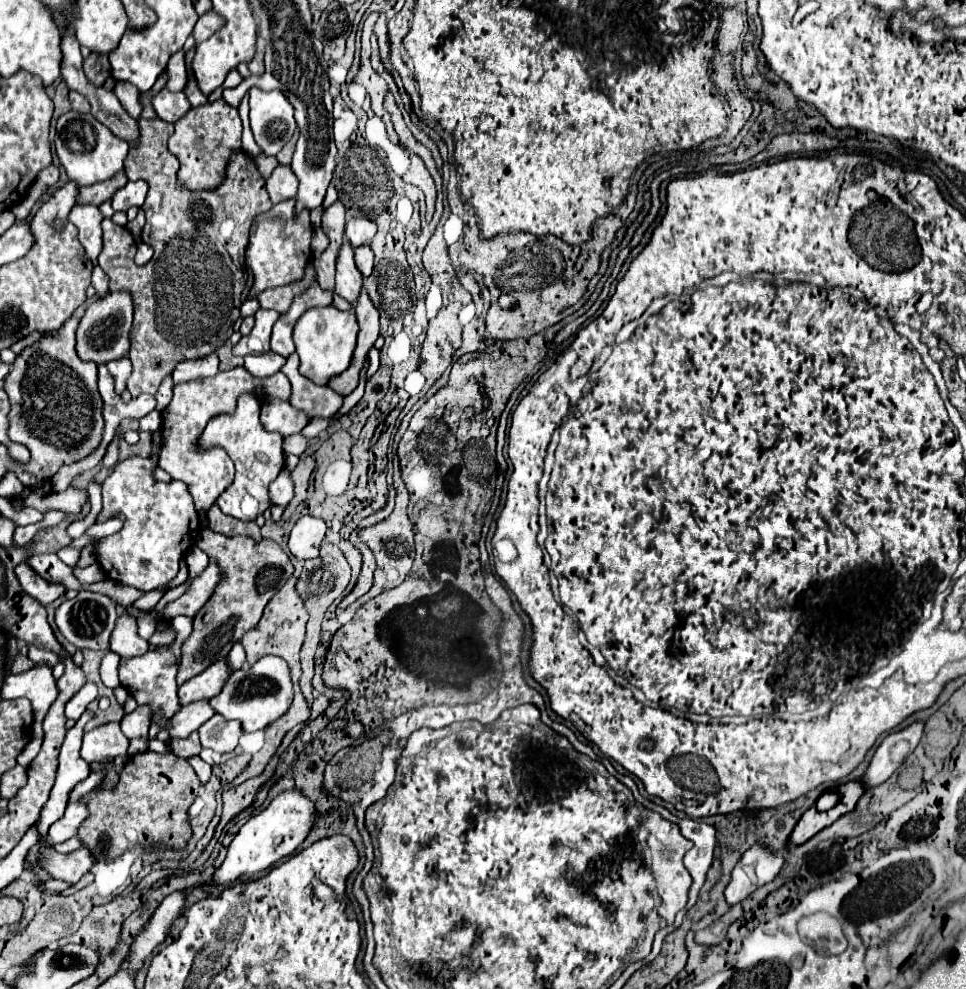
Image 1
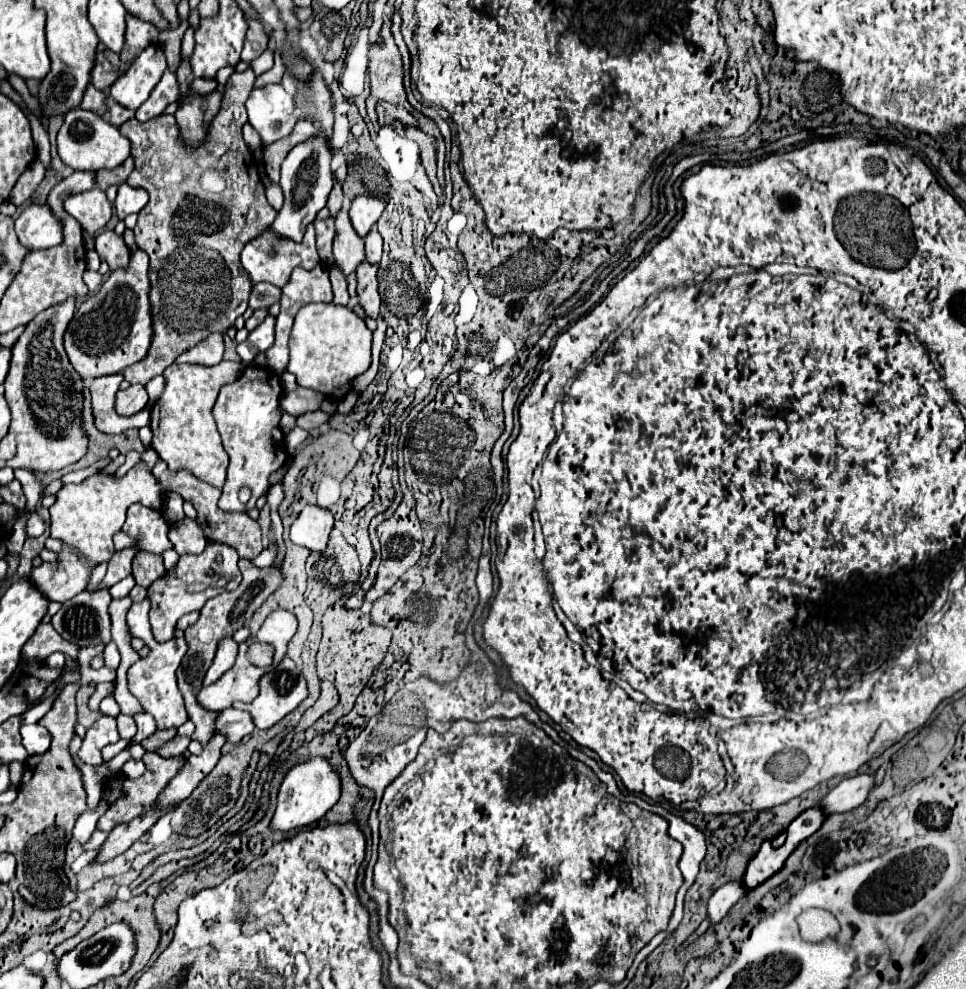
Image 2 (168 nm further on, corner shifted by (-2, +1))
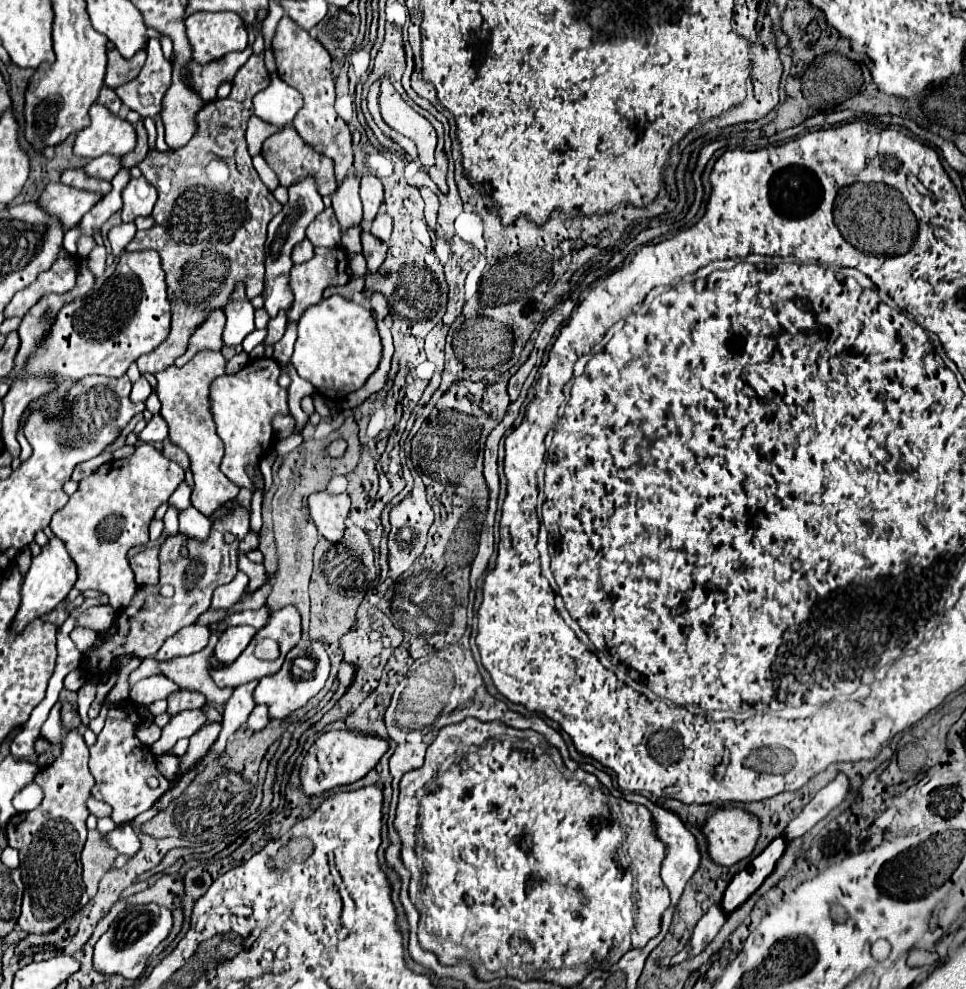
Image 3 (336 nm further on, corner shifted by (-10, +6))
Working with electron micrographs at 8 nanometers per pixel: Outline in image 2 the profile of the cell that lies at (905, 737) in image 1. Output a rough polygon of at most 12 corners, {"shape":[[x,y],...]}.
{"shape":[[873,775],[843,777],[821,801],[825,815],[859,807]]}

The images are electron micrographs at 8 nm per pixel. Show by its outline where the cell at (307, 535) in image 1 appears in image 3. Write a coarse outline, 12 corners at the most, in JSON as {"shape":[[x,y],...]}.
{"shape":[[309,496],[309,516],[329,542],[343,538],[351,500]]}

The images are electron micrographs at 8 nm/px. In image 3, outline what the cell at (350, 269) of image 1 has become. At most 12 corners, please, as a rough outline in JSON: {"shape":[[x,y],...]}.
{"shape":[[345,178],[333,194],[341,232],[361,224],[359,180]]}

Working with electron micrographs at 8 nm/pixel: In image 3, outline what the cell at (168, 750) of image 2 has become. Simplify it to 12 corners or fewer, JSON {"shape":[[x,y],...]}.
{"shape":[[185,710],[169,720],[151,746],[155,756],[191,738],[207,718],[201,710]]}

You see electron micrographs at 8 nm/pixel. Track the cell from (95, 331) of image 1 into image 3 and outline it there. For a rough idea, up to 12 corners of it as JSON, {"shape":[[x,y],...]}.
{"shape":[[155,250],[57,314],[27,374],[125,376],[169,336]]}

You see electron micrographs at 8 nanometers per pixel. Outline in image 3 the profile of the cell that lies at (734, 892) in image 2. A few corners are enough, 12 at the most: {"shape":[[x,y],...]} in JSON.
{"shape":[[721,904],[711,906],[693,930],[689,956],[719,934],[727,914]]}

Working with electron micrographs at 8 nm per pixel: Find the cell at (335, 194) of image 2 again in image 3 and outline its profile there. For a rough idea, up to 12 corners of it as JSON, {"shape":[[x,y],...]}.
{"shape":[[287,16],[273,52],[279,76],[303,94],[293,120],[305,142],[353,166],[351,134],[333,108],[331,54]]}

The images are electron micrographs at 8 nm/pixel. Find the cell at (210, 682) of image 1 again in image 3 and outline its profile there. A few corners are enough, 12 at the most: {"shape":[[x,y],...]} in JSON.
{"shape":[[227,628],[215,648],[219,668],[247,648],[257,630]]}

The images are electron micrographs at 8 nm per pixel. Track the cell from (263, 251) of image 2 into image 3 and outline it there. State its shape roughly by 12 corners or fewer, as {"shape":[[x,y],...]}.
{"shape":[[305,238],[293,248],[293,264],[303,264],[315,256],[313,244]]}

